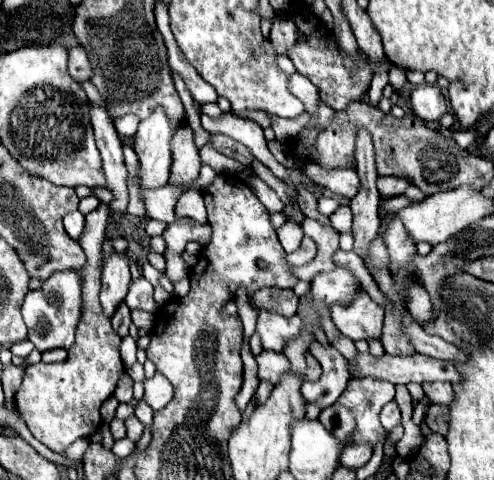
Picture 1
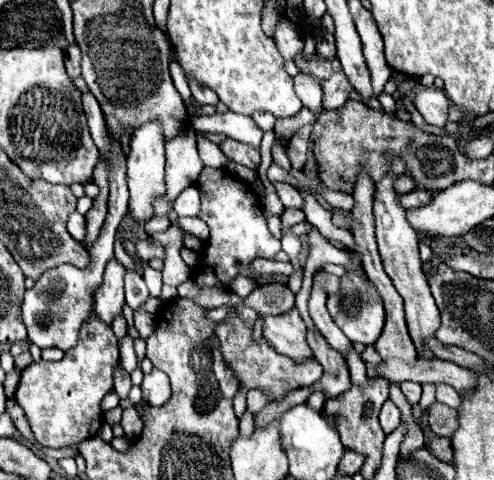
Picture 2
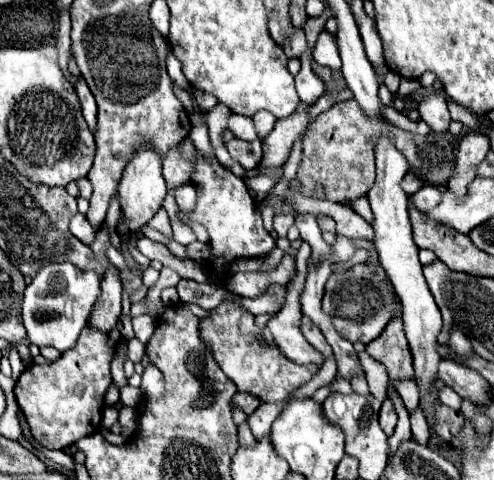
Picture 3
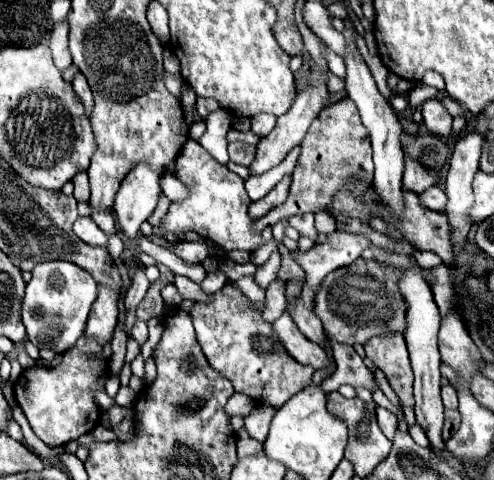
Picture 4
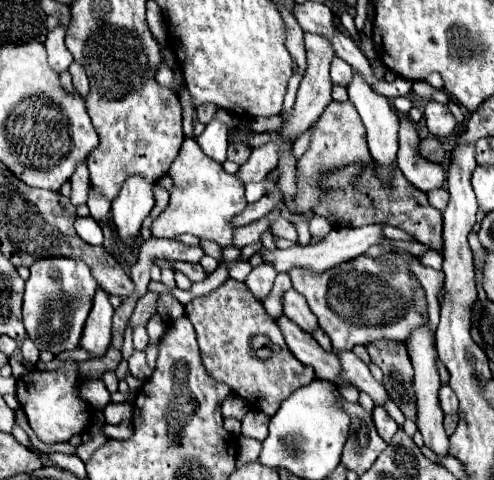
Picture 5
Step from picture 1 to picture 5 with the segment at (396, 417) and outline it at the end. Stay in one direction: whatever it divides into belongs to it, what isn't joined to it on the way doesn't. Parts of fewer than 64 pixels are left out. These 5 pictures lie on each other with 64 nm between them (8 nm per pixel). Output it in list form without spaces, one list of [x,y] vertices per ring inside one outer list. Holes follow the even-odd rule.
[[[374,408],[372,418],[374,418],[374,424],[376,424],[376,430],[378,430],[380,438],[382,438],[384,442],[390,442],[392,436],[396,434],[396,430],[398,430],[398,424],[386,414],[384,408]]]

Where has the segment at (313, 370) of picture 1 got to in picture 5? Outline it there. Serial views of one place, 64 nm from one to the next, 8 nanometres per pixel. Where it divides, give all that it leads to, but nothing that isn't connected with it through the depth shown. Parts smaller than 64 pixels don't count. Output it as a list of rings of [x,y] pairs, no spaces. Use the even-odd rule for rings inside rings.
[[[228,278],[220,288],[188,302],[186,316],[198,334],[206,372],[216,382],[226,384],[232,394],[250,402],[252,408],[272,416],[282,400],[314,380],[312,368],[300,364],[300,360],[288,352],[276,320],[268,316],[262,302],[252,296],[244,282]]]

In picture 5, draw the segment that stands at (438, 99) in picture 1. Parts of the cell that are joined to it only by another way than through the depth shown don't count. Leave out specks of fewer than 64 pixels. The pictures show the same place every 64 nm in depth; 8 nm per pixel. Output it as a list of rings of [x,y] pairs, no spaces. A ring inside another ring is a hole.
[[[426,100],[424,116],[426,116],[428,130],[434,132],[434,136],[438,136],[438,138],[450,136],[454,132],[454,128],[456,128],[456,120],[450,114],[450,110],[444,104],[438,104],[434,100]]]

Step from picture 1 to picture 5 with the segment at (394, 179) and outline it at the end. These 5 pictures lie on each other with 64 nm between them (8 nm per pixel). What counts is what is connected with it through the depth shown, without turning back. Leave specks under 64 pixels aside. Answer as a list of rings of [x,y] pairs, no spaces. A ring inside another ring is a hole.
[[[400,116],[400,130],[398,130],[398,168],[404,172],[410,184],[414,184],[422,192],[430,192],[442,188],[446,182],[446,172],[440,164],[432,164],[418,152],[420,138],[416,134],[414,124]]]

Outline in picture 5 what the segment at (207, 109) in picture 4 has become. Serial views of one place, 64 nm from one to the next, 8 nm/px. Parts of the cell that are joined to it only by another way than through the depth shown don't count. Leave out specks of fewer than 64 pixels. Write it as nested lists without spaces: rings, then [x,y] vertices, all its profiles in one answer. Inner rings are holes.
[[[204,104],[204,106],[196,108],[196,116],[198,116],[198,120],[200,120],[202,124],[210,124],[216,110],[218,110],[218,108],[216,108],[214,104]]]

